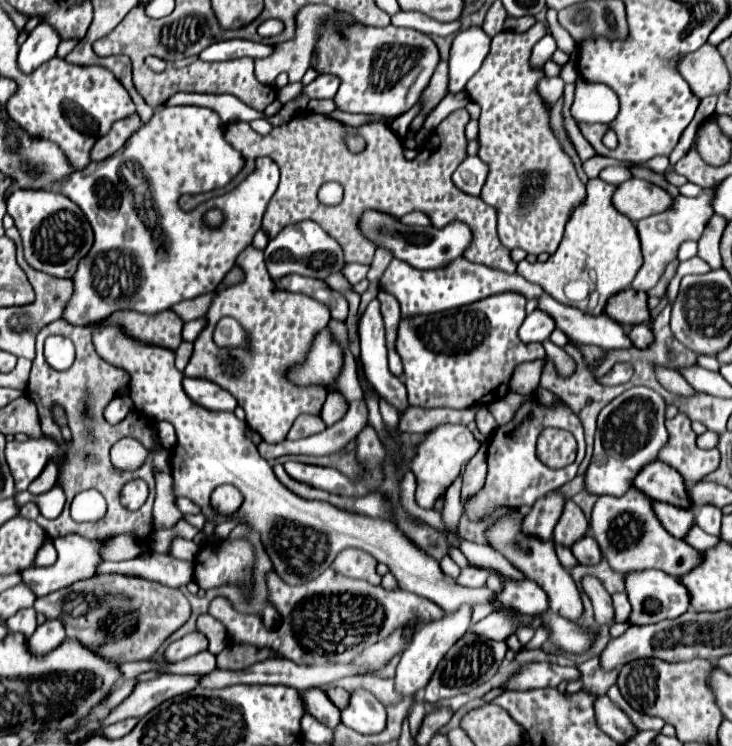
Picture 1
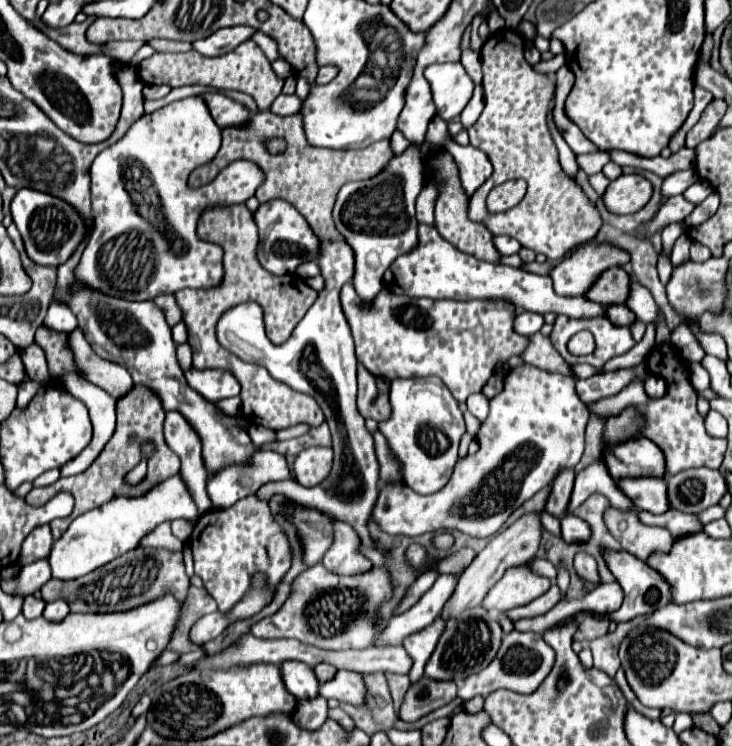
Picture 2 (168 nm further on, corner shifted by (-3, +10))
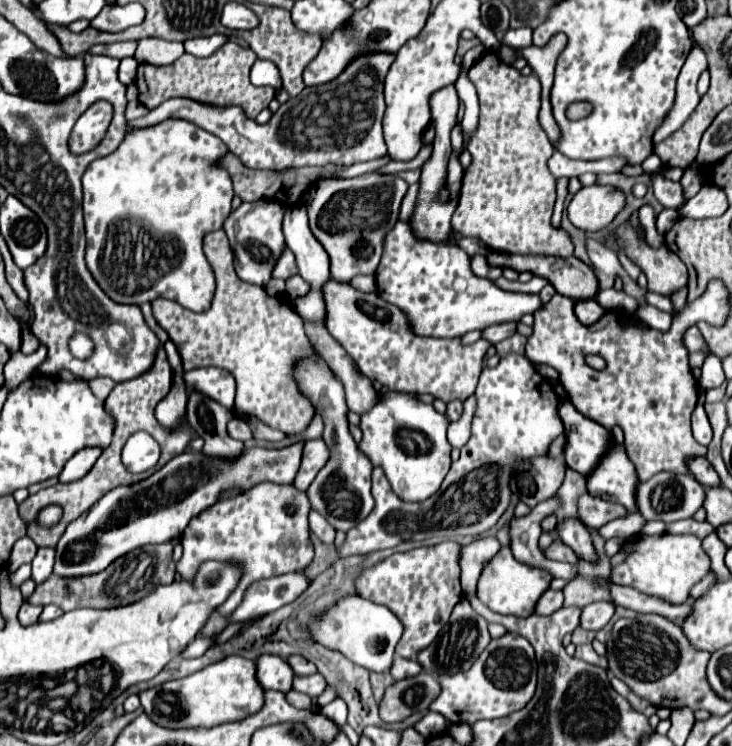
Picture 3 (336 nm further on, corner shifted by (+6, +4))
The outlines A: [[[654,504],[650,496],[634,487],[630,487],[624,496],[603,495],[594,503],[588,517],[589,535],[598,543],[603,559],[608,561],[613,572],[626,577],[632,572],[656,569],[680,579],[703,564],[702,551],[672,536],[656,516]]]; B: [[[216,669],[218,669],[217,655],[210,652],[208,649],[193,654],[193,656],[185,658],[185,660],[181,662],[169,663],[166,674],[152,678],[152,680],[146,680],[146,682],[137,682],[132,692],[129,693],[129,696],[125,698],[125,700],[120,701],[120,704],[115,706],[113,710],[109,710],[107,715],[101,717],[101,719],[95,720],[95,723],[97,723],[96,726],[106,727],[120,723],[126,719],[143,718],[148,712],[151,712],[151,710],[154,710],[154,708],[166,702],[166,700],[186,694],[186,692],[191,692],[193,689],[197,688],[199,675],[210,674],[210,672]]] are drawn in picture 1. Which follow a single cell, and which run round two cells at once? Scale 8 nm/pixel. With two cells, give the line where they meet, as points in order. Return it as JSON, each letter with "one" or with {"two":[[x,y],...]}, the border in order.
{"A":"one","B":{"two":[[167,673],[183,674],[198,675]]}}

